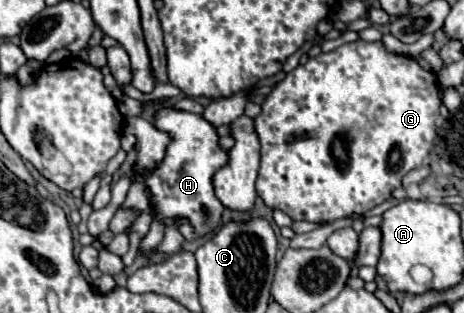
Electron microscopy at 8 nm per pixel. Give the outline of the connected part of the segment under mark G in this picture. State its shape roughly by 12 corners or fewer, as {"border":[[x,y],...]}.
{"border":[[357,40],[255,118],[257,194],[333,222],[429,156],[437,76]]}

